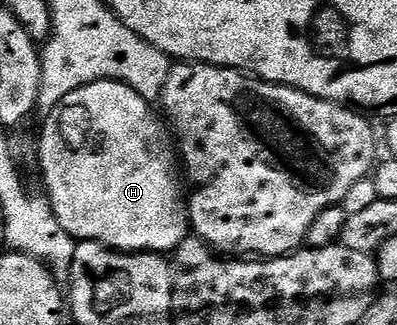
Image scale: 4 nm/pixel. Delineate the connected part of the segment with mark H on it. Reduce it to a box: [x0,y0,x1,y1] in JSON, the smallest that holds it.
[38,82,188,255]

